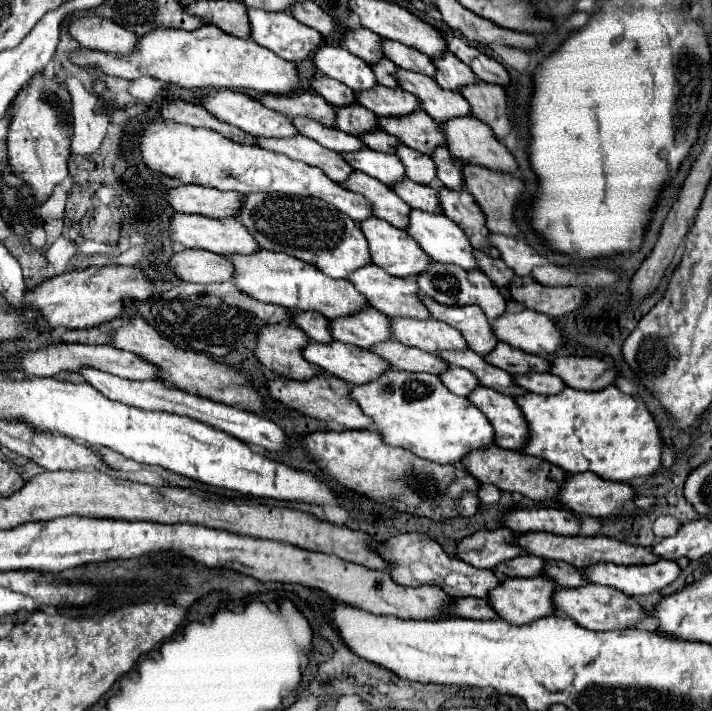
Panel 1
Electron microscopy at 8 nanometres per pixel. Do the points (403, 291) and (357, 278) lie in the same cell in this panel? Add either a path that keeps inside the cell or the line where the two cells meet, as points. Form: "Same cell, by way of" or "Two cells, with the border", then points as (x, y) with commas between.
Same cell, by way of (379, 287)

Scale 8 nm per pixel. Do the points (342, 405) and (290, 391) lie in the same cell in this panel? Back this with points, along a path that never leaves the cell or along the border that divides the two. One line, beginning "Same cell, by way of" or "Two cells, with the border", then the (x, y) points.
Same cell, by way of (323, 393), (307, 397)

